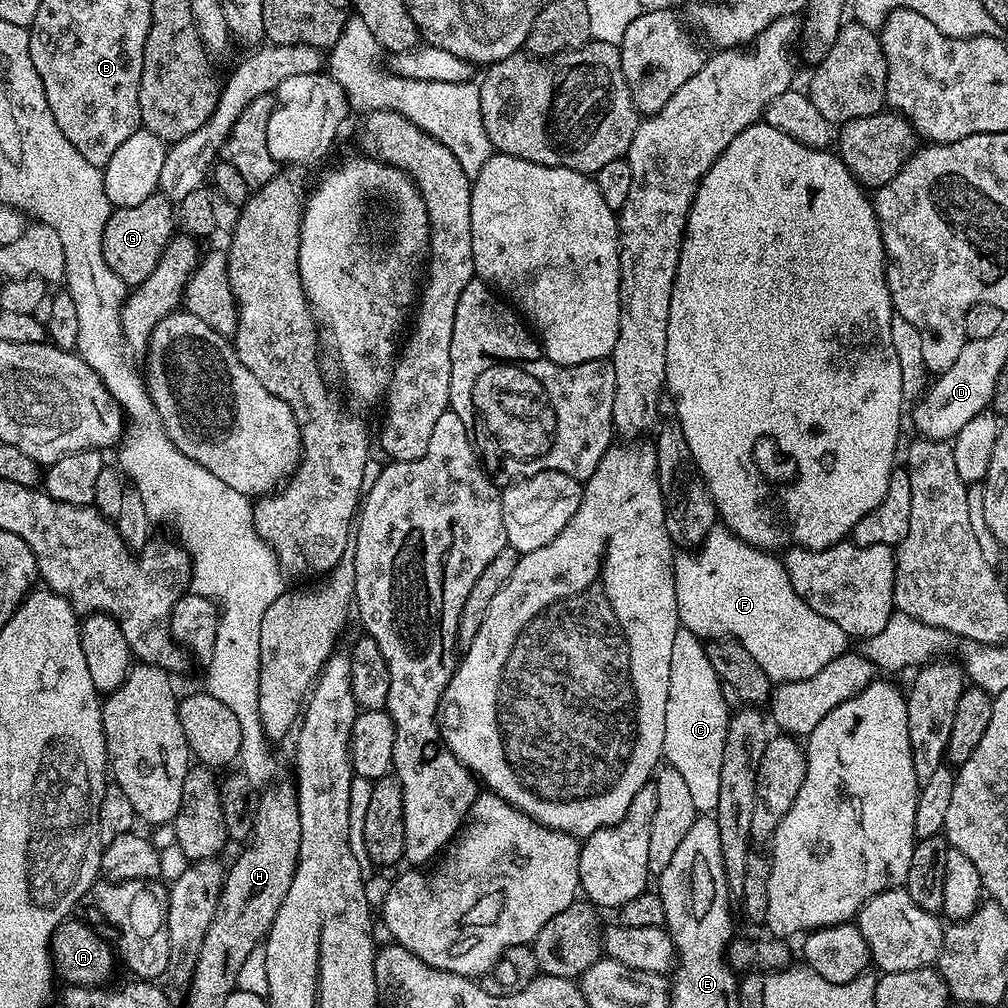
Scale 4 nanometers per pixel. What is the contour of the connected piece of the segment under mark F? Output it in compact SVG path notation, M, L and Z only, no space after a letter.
M717 526L695 550L680 550L672 561L676 601L681 625L699 638L731 638L745 648L762 666L769 680L781 684L808 679L841 655L850 644L842 626L834 626L830 618L822 618L794 590L784 561L771 551L756 548L738 539L728 528Z

